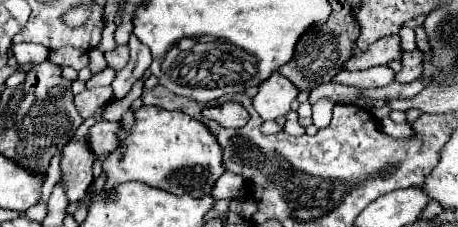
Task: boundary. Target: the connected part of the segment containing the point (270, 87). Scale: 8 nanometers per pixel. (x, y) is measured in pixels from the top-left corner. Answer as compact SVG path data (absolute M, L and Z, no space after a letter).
M276 73L258 87L258 95L254 97L254 109L262 119L282 117L290 111L290 105L298 97L298 93L300 91L296 85Z

